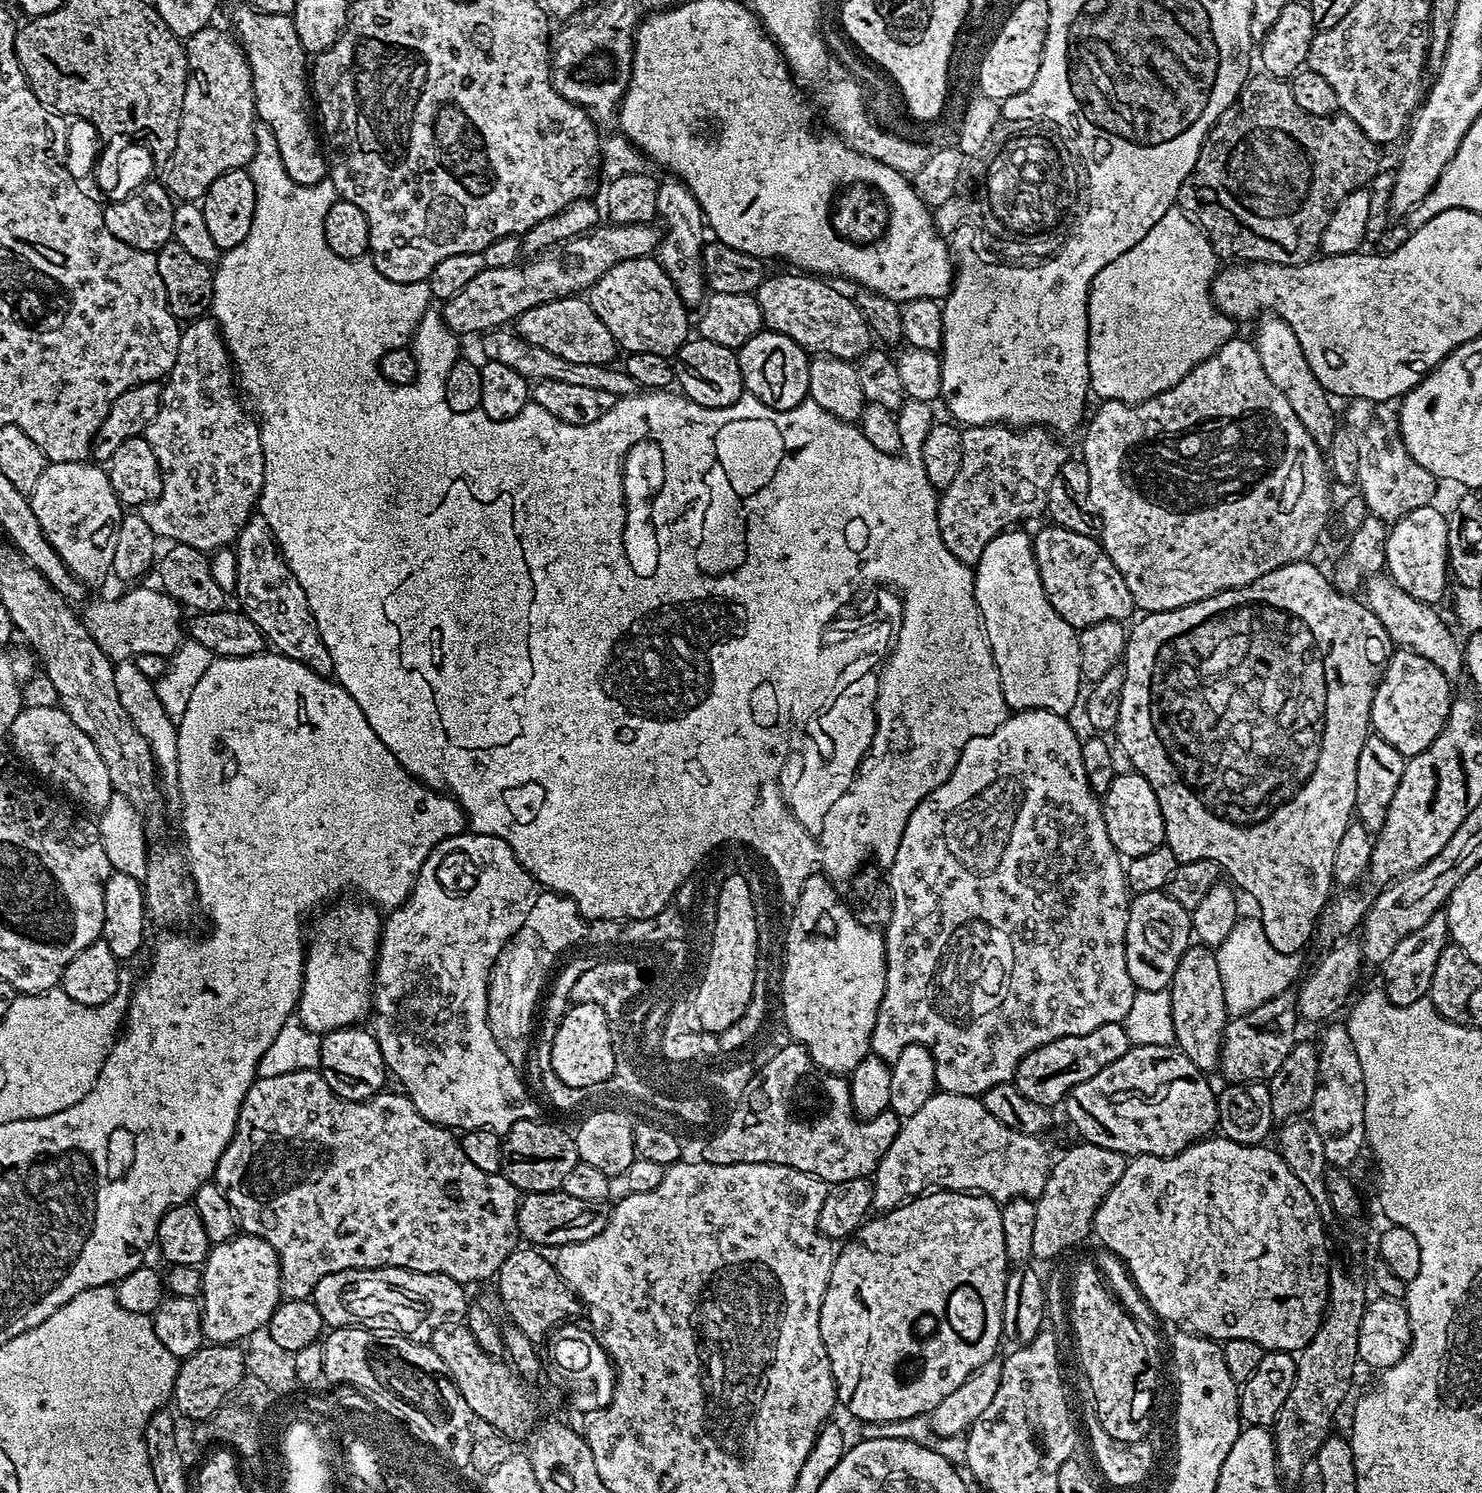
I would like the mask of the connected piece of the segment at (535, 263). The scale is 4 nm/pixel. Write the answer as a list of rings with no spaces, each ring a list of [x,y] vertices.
[[[608,222],[591,234],[574,236],[551,250],[541,251],[535,258],[529,259],[532,260],[529,264],[521,263],[510,268],[484,268],[482,274],[478,274],[478,278],[474,278],[474,282],[462,290],[462,294],[454,294],[454,298],[443,301],[446,326],[450,326],[450,330],[457,334],[487,334],[503,329],[507,320],[508,323],[514,322],[534,306],[560,300],[564,296],[587,293],[598,282],[598,278],[602,278],[606,270],[618,266],[618,262],[652,256],[659,249],[662,239],[661,229],[656,227],[655,223]]]

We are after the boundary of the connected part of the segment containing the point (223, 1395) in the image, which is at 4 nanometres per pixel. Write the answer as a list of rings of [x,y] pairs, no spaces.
[[[236,1344],[201,1346],[193,1356],[183,1357],[179,1365],[171,1403],[176,1404],[175,1411],[181,1417],[184,1415],[186,1419],[192,1420],[191,1422],[203,1422],[213,1416],[240,1387],[246,1375],[245,1353]]]

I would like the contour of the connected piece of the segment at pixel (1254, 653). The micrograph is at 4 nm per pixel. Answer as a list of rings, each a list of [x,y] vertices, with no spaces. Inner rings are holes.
[[[1299,560],[1293,564],[1282,566],[1278,570],[1270,570],[1270,574],[1258,577],[1252,584],[1247,584],[1241,588],[1231,588],[1225,592],[1214,594],[1205,600],[1194,602],[1190,606],[1182,606],[1174,610],[1166,610],[1165,612],[1150,612],[1141,615],[1140,621],[1136,625],[1131,626],[1127,633],[1127,644],[1125,646],[1122,667],[1124,670],[1124,685],[1122,686],[1122,710],[1118,710],[1118,722],[1114,729],[1114,736],[1123,750],[1126,750],[1130,756],[1130,762],[1133,769],[1139,772],[1140,775],[1146,778],[1146,782],[1150,782],[1150,786],[1156,791],[1158,798],[1158,806],[1164,815],[1164,838],[1166,846],[1175,854],[1177,861],[1183,862],[1186,860],[1213,860],[1215,864],[1219,864],[1225,873],[1228,872],[1231,883],[1235,885],[1241,893],[1249,892],[1256,899],[1256,904],[1260,907],[1258,919],[1263,924],[1266,934],[1272,937],[1272,945],[1274,950],[1278,950],[1283,956],[1295,957],[1296,952],[1300,952],[1304,948],[1304,943],[1312,936],[1312,931],[1316,928],[1316,920],[1321,919],[1324,906],[1330,899],[1328,891],[1334,888],[1332,877],[1332,867],[1334,866],[1334,858],[1338,850],[1338,844],[1342,839],[1342,834],[1346,832],[1348,824],[1354,820],[1354,809],[1356,806],[1356,771],[1358,770],[1358,754],[1362,754],[1362,746],[1368,741],[1370,735],[1370,725],[1372,723],[1372,703],[1374,702],[1374,694],[1376,687],[1380,685],[1380,680],[1384,676],[1384,670],[1388,667],[1388,661],[1391,660],[1394,651],[1394,643],[1391,637],[1388,636],[1382,622],[1368,608],[1368,605],[1359,600],[1352,594],[1345,594],[1336,589],[1335,584],[1327,575],[1323,576],[1318,569],[1308,560]]]

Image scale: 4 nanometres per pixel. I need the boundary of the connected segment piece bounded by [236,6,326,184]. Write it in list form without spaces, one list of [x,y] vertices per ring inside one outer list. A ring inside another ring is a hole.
[[[247,6],[236,16],[236,28],[240,31],[239,43],[248,59],[252,71],[252,92],[256,96],[256,115],[259,123],[270,126],[274,134],[274,142],[278,142],[278,154],[282,158],[282,166],[290,178],[299,184],[317,184],[326,176],[326,156],[322,151],[322,140],[312,129],[312,120],[308,117],[310,108],[310,60],[304,51],[302,42],[298,42],[298,30],[294,30],[291,16],[282,14],[266,14],[257,12]]]

